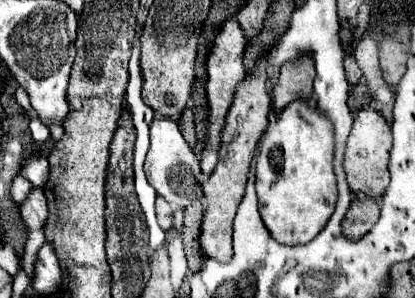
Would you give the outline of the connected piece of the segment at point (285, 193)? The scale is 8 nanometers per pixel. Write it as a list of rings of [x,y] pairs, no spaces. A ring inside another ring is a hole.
[[[297,99],[287,105],[265,129],[255,165],[255,189],[265,227],[285,245],[309,243],[329,221],[337,203],[337,177],[333,171],[333,125],[321,109]]]

